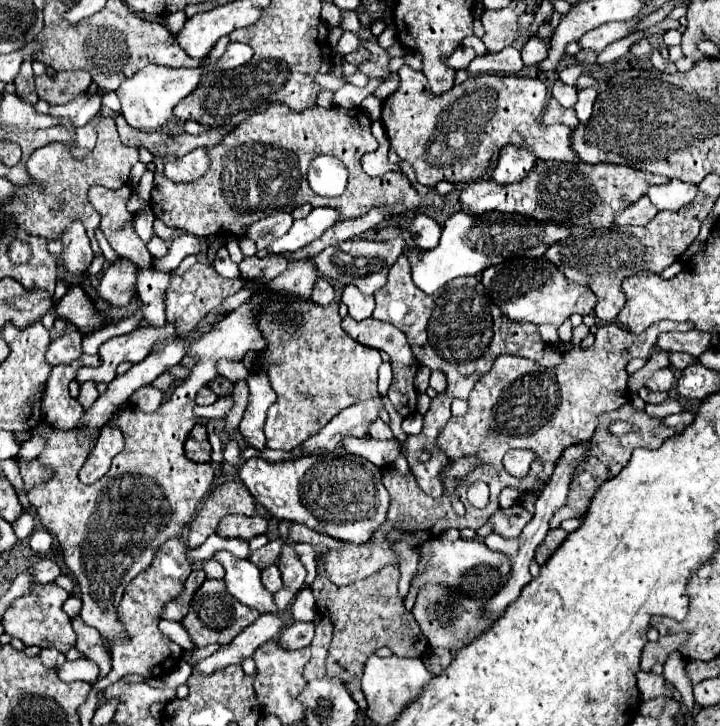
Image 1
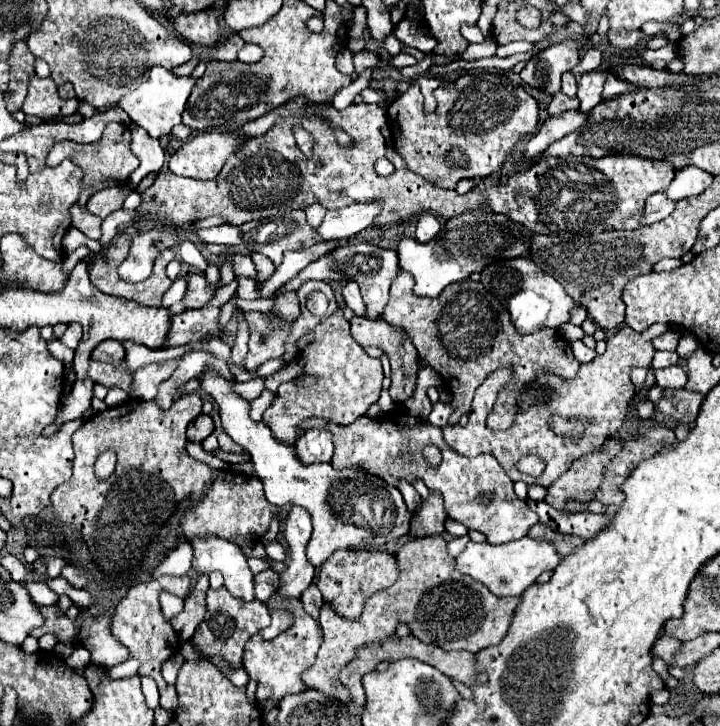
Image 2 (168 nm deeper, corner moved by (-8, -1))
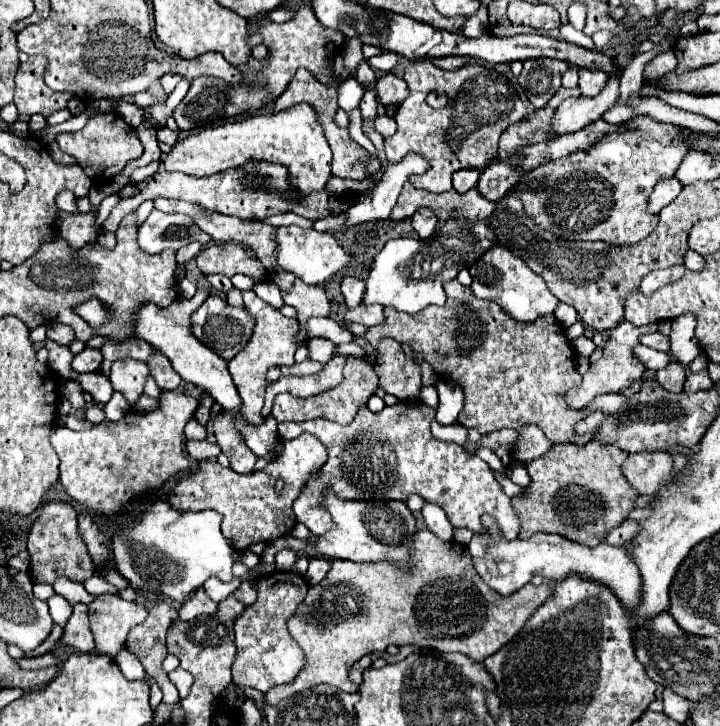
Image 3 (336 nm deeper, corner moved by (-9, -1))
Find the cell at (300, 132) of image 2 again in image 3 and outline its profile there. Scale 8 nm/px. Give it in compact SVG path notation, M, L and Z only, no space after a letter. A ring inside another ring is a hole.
M298 103L280 113L256 115L244 121L204 129L186 139L180 139L170 153L162 153L160 157L160 161L166 163L166 171L180 171L194 177L206 177L202 173L214 175L230 167L240 167L248 159L284 163L288 167L292 185L302 193L312 193L324 189L330 177L332 151L314 109L308 103Z

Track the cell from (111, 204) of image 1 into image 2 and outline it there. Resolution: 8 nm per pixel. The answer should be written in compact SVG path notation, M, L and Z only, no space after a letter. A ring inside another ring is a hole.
M111 187L111 189L101 189L99 193L93 193L87 201L87 209L93 215L99 215L105 219L111 211L123 207L123 199L127 197L131 189L129 187Z

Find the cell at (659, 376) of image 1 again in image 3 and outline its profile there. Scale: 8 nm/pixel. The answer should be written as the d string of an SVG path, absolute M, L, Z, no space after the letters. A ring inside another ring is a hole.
M670 361L668 367L656 371L656 381L672 393L682 393L686 381L686 369L678 361Z

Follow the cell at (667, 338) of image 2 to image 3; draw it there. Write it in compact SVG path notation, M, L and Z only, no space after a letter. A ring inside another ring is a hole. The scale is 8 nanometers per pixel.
M664 333L642 335L642 337L640 337L640 343L642 343L642 345L646 345L646 347L652 347L652 349L664 351L664 353L668 353L668 351L670 351L670 337L668 337L668 335L664 335Z

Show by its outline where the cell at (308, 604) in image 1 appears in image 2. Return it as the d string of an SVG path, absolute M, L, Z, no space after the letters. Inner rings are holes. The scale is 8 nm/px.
M277 591L271 595L271 599L265 603L269 611L275 609L287 609L289 613L293 613L295 623L283 631L281 635L277 635L271 641L265 641L259 635L253 635L247 643L245 643L245 659L243 659L243 669L247 671L249 679L257 681L257 701L265 701L265 699L277 699L281 701L285 695L293 695L293 693L301 693L303 689L307 689L301 681L301 673L305 669L309 669L315 663L317 651L321 647L321 629L319 625L313 621L313 617L303 609L301 599L287 599L281 597Z

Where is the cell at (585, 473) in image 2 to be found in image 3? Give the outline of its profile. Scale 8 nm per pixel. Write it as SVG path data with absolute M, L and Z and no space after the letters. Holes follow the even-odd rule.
M594 439L584 447L572 443L554 445L546 455L534 459L526 467L532 477L526 497L512 499L524 521L518 537L530 537L544 531L596 547L610 529L618 527L628 517L636 501L636 491L620 471L626 455L628 453L620 447Z

